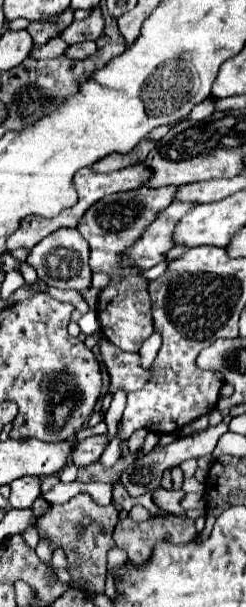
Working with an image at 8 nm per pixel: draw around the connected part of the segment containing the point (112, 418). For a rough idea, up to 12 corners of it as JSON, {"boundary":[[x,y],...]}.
{"boundary":[[123,389],[113,395],[111,407],[105,413],[109,441],[115,437],[123,415],[127,393]]}

